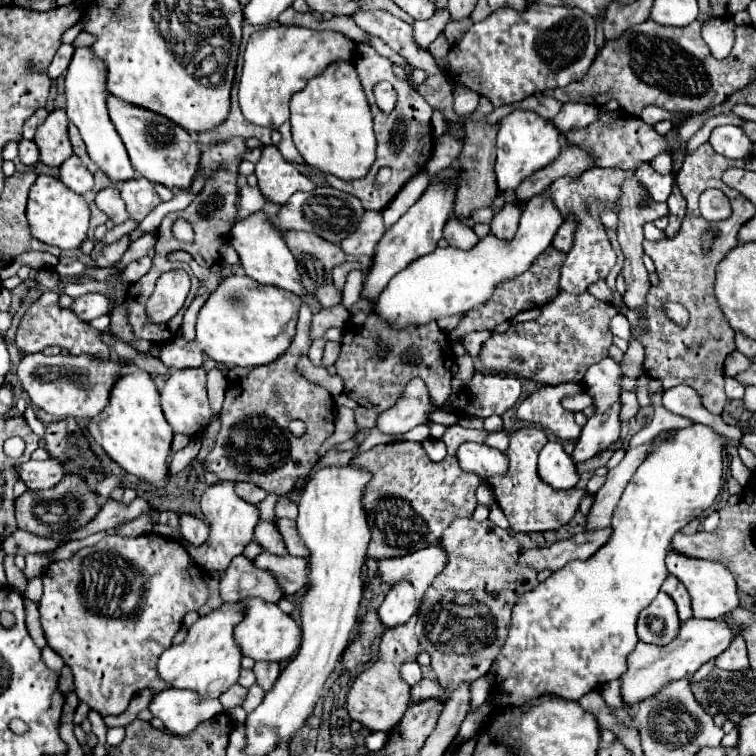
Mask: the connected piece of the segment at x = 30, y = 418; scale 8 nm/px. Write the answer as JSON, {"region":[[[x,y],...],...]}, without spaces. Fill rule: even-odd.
{"region":[[[28,405],[24,414],[24,418],[29,424],[32,431],[40,438],[44,437],[45,427],[41,421],[39,421],[34,413],[33,408]]]}

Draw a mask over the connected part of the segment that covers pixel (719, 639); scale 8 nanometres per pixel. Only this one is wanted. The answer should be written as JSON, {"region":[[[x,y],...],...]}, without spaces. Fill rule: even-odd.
{"region":[[[690,618],[686,624],[680,626],[680,634],[664,648],[638,642],[634,652],[628,656],[628,672],[622,676],[622,698],[628,706],[638,706],[640,700],[654,696],[664,684],[678,680],[678,678],[692,678],[694,672],[708,660],[722,654],[722,650],[732,642],[736,632],[732,626],[720,620],[696,620]]]}

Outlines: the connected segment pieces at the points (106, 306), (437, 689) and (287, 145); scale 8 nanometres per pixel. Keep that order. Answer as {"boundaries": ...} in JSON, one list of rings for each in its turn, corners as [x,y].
{"boundaries":[[[[84,294],[74,298],[70,310],[80,318],[80,320],[94,320],[98,316],[104,316],[110,312],[110,300],[102,294]]],[[[422,678],[416,686],[412,686],[412,690],[410,690],[410,698],[412,698],[414,702],[428,700],[428,698],[434,698],[434,700],[438,700],[438,702],[444,702],[444,698],[446,698],[446,690],[444,690],[444,686],[440,686],[440,682]]],[[[284,122],[284,124],[278,128],[278,132],[282,134],[282,140],[280,140],[280,144],[278,144],[278,150],[282,152],[282,156],[284,156],[286,160],[294,162],[294,164],[300,164],[302,168],[308,168],[310,172],[320,174],[318,170],[314,170],[314,168],[306,166],[306,164],[304,164],[304,160],[300,160],[300,154],[298,154],[298,150],[296,150],[294,142],[292,142],[292,134],[290,134],[290,122]]]]}

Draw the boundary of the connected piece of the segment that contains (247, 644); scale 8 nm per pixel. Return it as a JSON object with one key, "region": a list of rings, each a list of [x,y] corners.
{"region":[[[248,598],[244,602],[248,606],[246,616],[234,628],[234,638],[242,646],[242,654],[256,662],[264,660],[264,662],[278,662],[278,664],[292,658],[300,646],[300,626],[272,602],[264,602],[260,598]]]}

